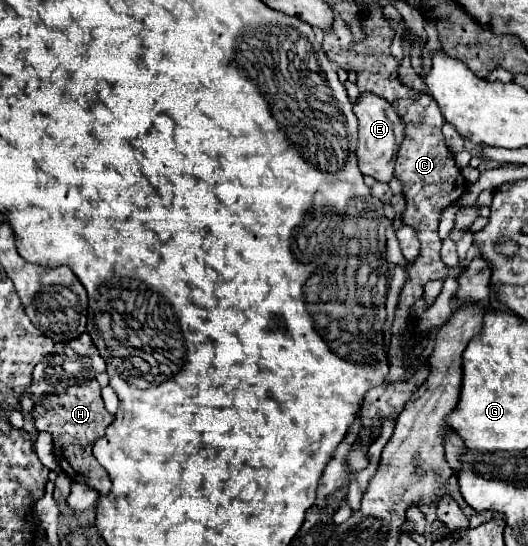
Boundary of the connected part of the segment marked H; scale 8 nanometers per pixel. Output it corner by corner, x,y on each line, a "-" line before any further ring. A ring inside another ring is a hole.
93,379
89,385
71,385
61,395
49,395
49,399
43,399
33,407
31,415
35,417
37,431
51,433
55,457
65,475
77,483
93,487
99,495
107,495
111,489
109,475
91,453
93,443
105,435
107,425
113,421
113,415
103,407
99,383

